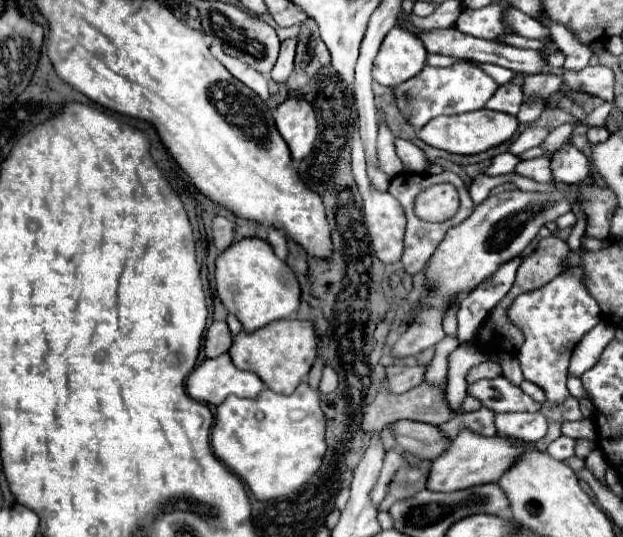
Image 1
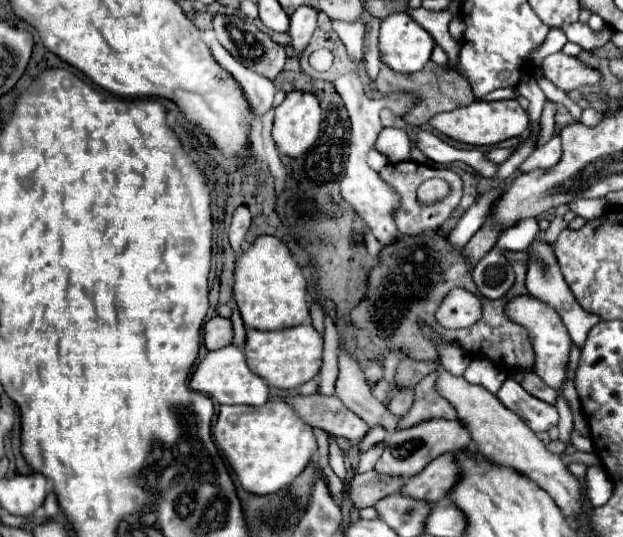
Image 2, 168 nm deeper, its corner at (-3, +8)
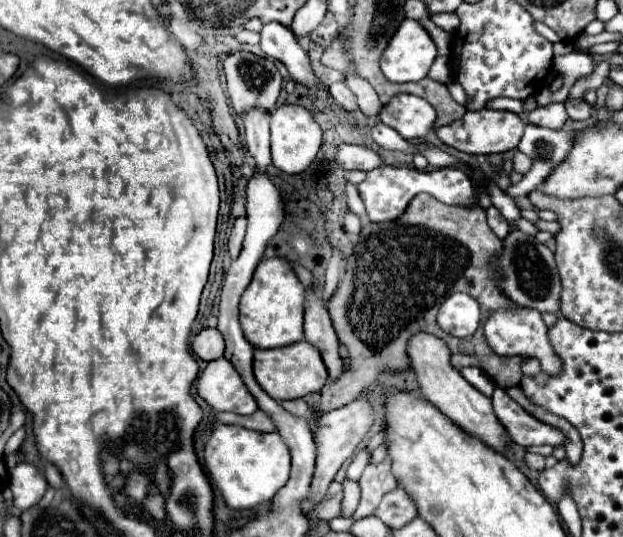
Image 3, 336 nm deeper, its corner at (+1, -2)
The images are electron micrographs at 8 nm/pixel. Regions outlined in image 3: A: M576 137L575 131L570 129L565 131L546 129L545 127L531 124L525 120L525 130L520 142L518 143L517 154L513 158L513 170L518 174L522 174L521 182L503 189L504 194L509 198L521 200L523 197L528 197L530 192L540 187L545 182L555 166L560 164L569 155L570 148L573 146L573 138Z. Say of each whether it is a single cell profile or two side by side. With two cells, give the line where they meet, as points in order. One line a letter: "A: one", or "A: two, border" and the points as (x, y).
A: two, border (519, 152), (525, 153), (533, 161), (525, 175)

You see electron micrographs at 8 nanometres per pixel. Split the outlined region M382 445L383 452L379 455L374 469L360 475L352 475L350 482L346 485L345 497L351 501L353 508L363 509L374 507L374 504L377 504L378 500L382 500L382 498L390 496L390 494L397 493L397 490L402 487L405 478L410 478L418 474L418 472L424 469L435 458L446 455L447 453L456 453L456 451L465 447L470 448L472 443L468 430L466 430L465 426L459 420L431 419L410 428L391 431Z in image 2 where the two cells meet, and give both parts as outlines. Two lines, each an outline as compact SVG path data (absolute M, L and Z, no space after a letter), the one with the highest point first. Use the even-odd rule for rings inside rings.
M431 419L410 428L391 431L382 443L383 452L374 465L375 472L391 477L410 478L418 474L432 460L447 453L456 453L472 446L468 430L459 420Z
M374 469L360 475L352 475L350 482L346 485L345 497L351 501L353 508L363 509L374 507L378 500L382 500L390 494L397 493L404 483L405 477L391 477L386 474L375 472Z

